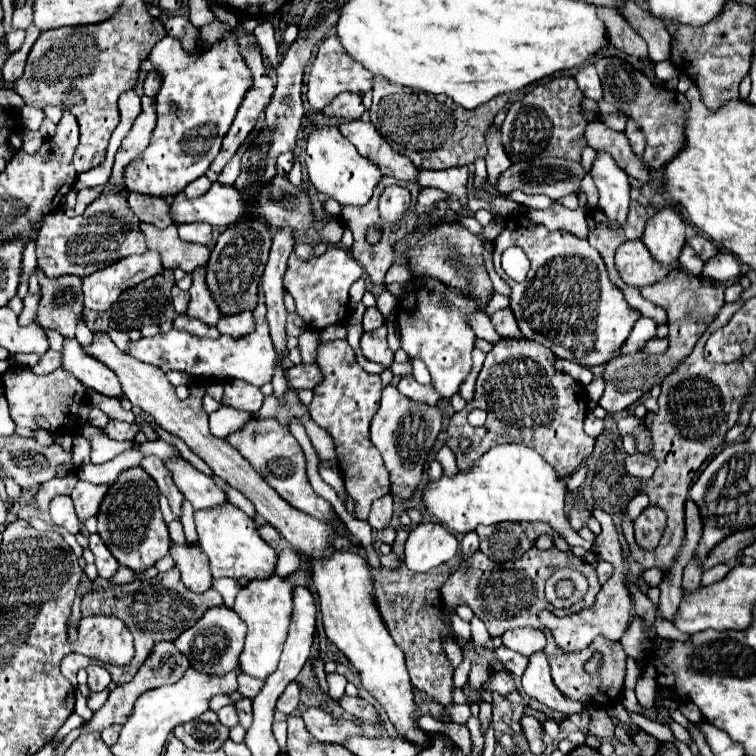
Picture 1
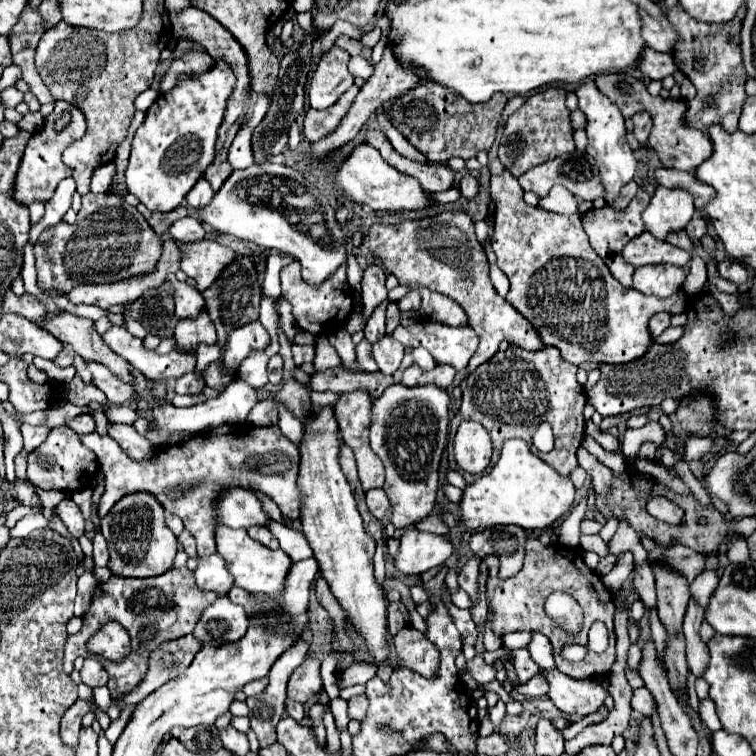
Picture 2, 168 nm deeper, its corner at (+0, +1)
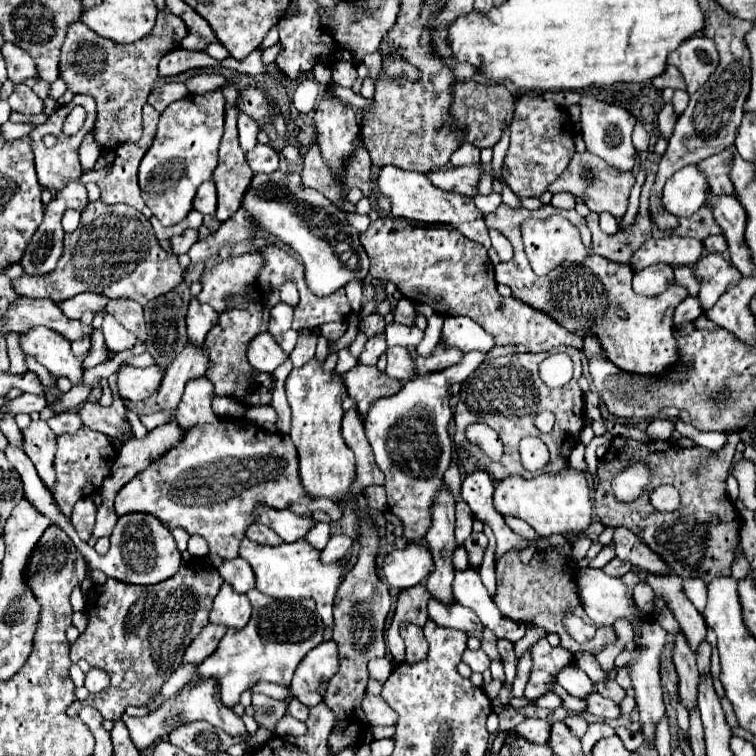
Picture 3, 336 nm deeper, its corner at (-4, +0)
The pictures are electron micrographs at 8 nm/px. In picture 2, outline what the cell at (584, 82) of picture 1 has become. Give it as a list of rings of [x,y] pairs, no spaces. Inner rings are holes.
[[[593,81],[581,83],[577,87],[577,97],[579,97],[579,109],[587,115],[587,153],[595,159],[597,169],[599,169],[599,181],[603,187],[603,197],[605,201],[613,201],[619,197],[619,191],[625,183],[629,183],[635,175],[635,157],[631,153],[631,147],[625,141],[625,119],[615,103],[611,103],[601,91],[597,91]]]

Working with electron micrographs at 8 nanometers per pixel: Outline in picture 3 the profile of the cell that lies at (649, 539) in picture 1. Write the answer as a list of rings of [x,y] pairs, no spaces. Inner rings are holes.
[[[727,434],[727,444],[719,452],[713,452],[713,458],[709,458],[707,462],[707,454],[711,452],[701,446],[681,448],[673,440],[639,442],[639,440],[613,438],[607,454],[599,460],[597,466],[599,476],[599,486],[595,488],[597,518],[603,522],[603,526],[609,528],[625,526],[635,534],[639,534],[643,542],[655,554],[661,556],[667,568],[681,578],[701,578],[705,584],[709,584],[717,576],[729,576],[731,564],[737,558],[741,516],[725,492],[725,480],[733,466],[737,442],[739,434]],[[629,456],[637,456],[637,460],[649,460],[649,464],[653,464],[653,472],[657,472],[657,476],[653,478],[653,484],[649,484],[649,490],[655,490],[661,484],[671,484],[679,490],[681,506],[677,510],[657,512],[651,506],[647,492],[645,496],[641,496],[641,500],[637,500],[637,504],[621,504],[615,500],[611,482],[613,476],[621,468],[625,468],[625,460],[629,460]],[[713,516],[717,516],[719,520],[717,524],[711,522]]]

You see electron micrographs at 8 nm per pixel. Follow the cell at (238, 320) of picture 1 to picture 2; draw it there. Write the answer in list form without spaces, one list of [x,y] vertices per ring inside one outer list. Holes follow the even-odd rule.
[[[253,321],[229,331],[227,343],[225,343],[225,355],[221,361],[223,373],[233,375],[237,371],[237,363],[241,363],[241,359],[245,359],[249,351],[261,349],[267,345],[269,345],[269,333],[265,331],[265,327],[261,327],[259,321]]]

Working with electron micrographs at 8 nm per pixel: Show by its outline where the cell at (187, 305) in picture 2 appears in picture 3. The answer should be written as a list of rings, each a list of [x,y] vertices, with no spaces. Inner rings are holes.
[[[197,298],[191,300],[189,312],[187,312],[187,332],[189,340],[195,348],[199,348],[207,336],[207,332],[219,322],[219,314],[213,312],[207,304],[201,304]]]

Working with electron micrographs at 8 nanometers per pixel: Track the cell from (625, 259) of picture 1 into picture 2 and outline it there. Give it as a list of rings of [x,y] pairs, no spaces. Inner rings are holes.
[[[643,231],[625,245],[623,259],[635,269],[643,265],[685,267],[689,263],[689,253],[681,251],[679,247],[673,247],[671,243],[661,243],[659,239],[653,239],[647,231]]]

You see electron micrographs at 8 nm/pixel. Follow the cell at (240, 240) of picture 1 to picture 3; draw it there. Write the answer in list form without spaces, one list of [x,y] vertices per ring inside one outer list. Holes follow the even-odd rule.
[[[237,296],[237,298],[233,298],[233,302],[241,302],[241,304],[237,304],[227,314],[221,314],[219,324],[215,324],[215,328],[205,338],[203,346],[205,346],[205,352],[209,356],[209,366],[207,366],[205,376],[213,382],[217,396],[235,398],[235,400],[243,402],[245,406],[269,406],[271,404],[271,394],[273,394],[273,388],[275,388],[273,376],[265,374],[265,372],[257,372],[247,360],[249,342],[257,334],[267,332],[269,310],[263,308],[261,304],[257,304],[253,300],[253,296],[249,296],[249,298]]]

